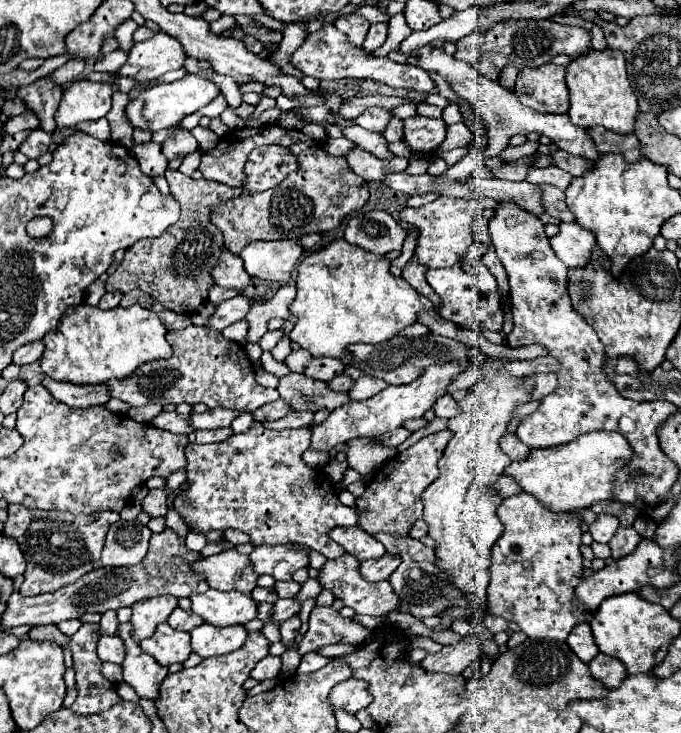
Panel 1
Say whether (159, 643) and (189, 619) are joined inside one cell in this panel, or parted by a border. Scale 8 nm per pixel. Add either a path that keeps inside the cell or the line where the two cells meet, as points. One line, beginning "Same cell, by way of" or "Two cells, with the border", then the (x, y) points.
Two cells, with the border (166, 622), (176, 630), (190, 633)

